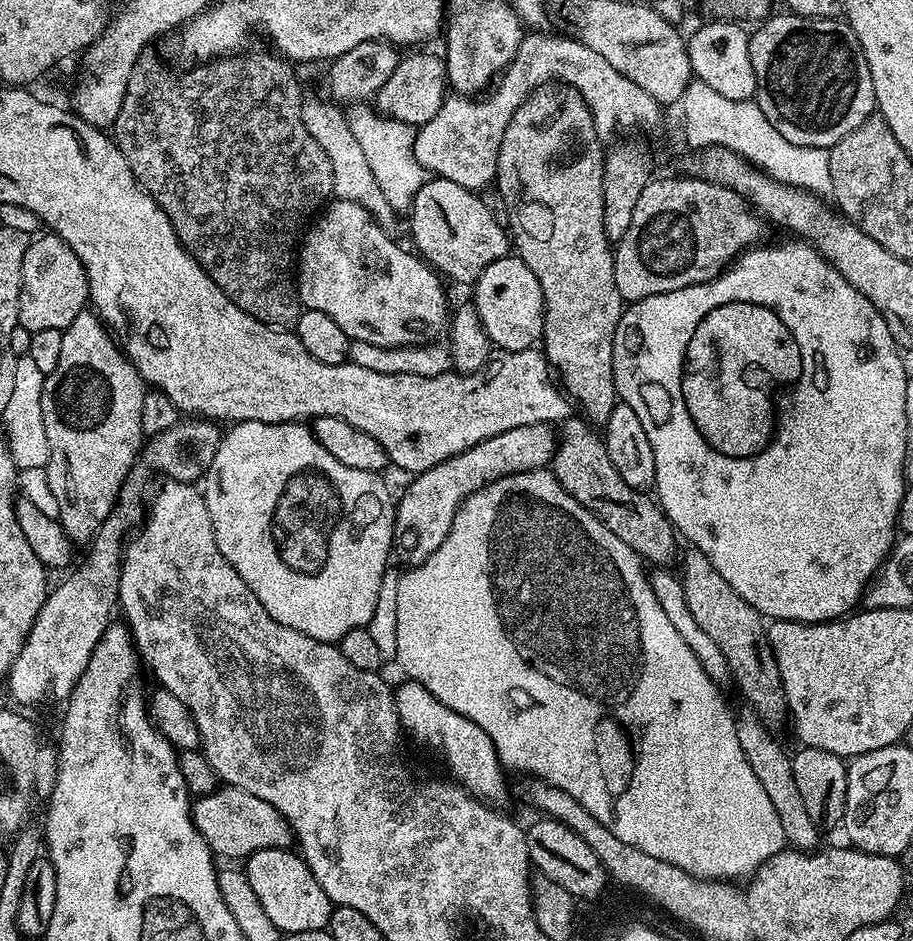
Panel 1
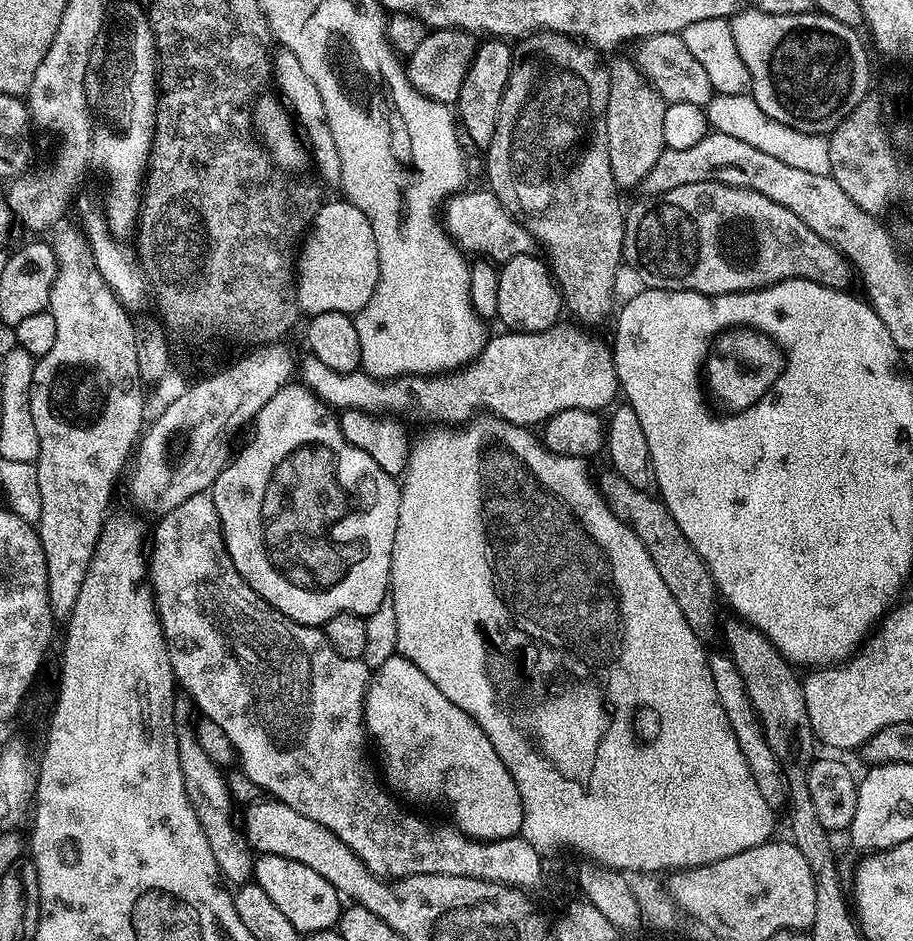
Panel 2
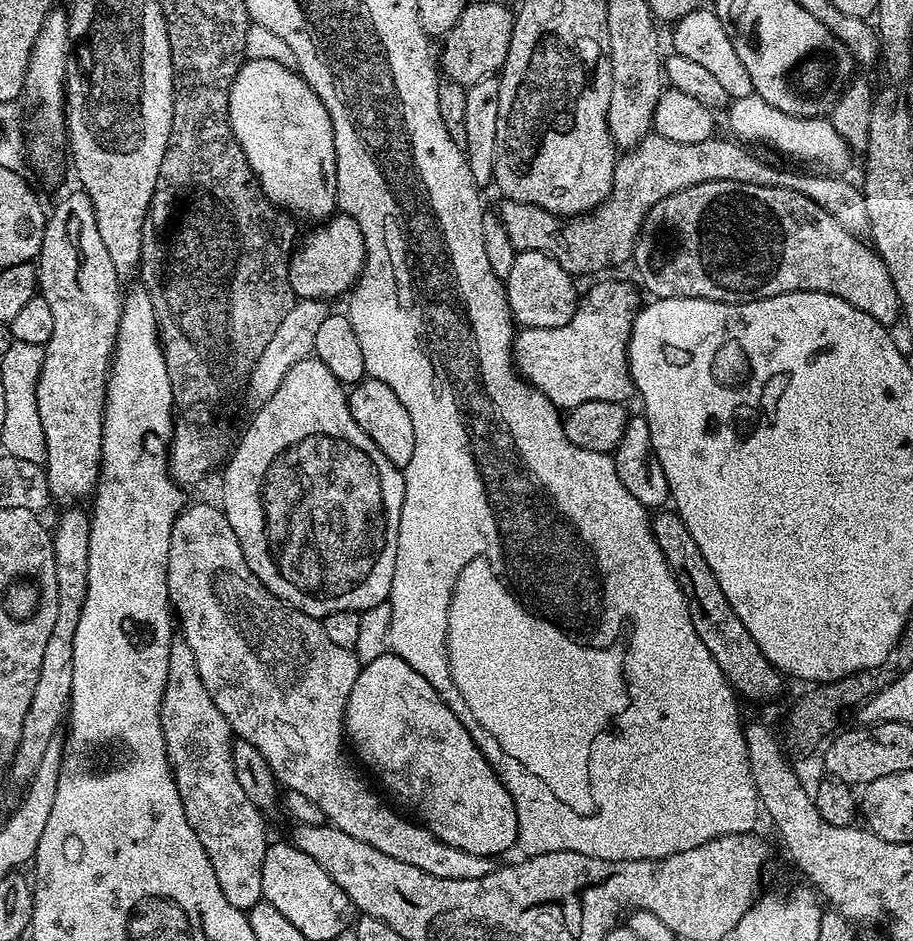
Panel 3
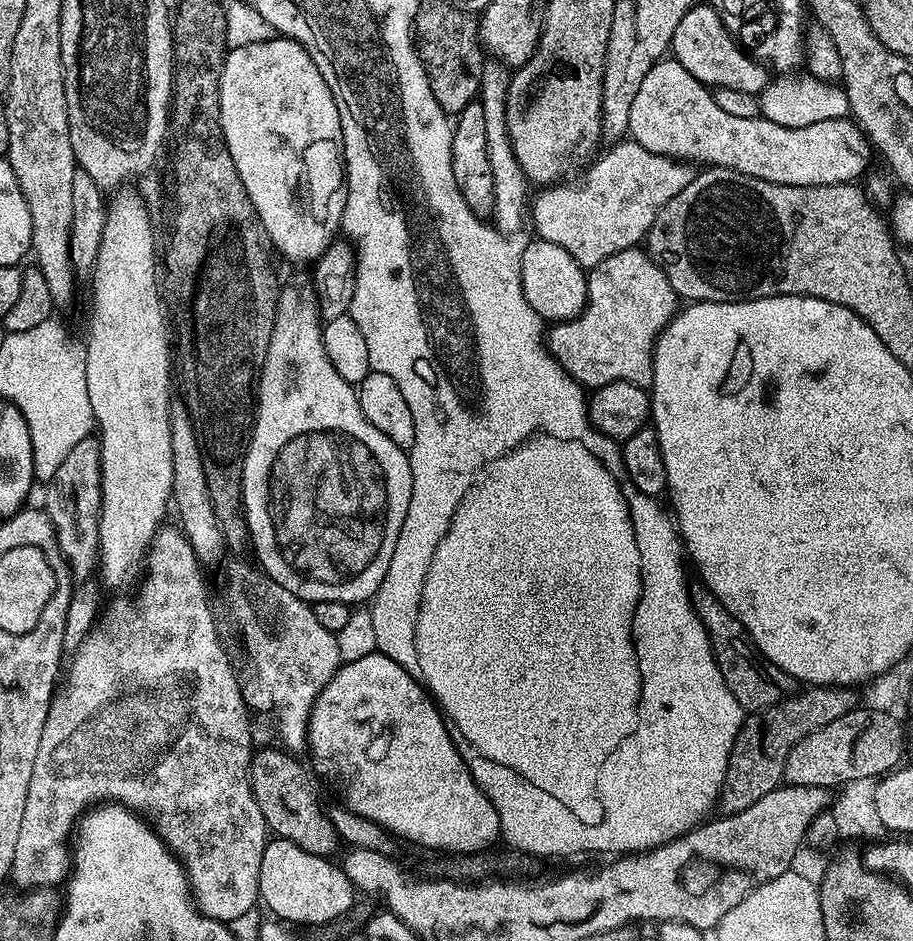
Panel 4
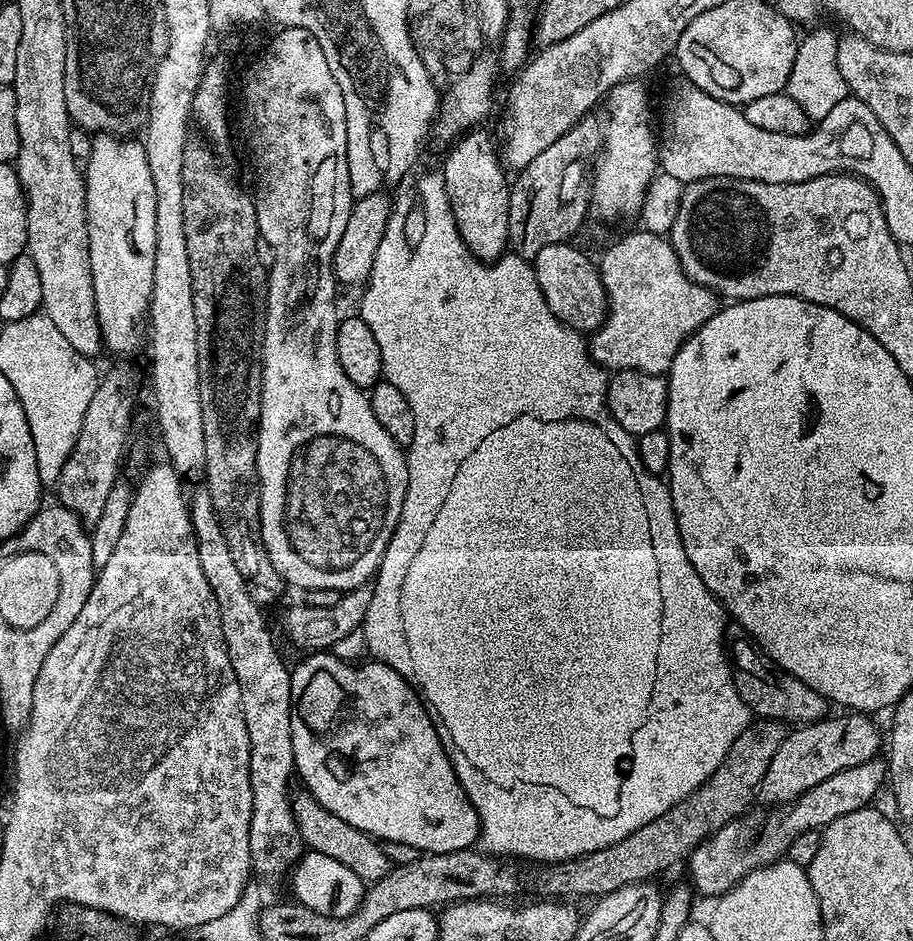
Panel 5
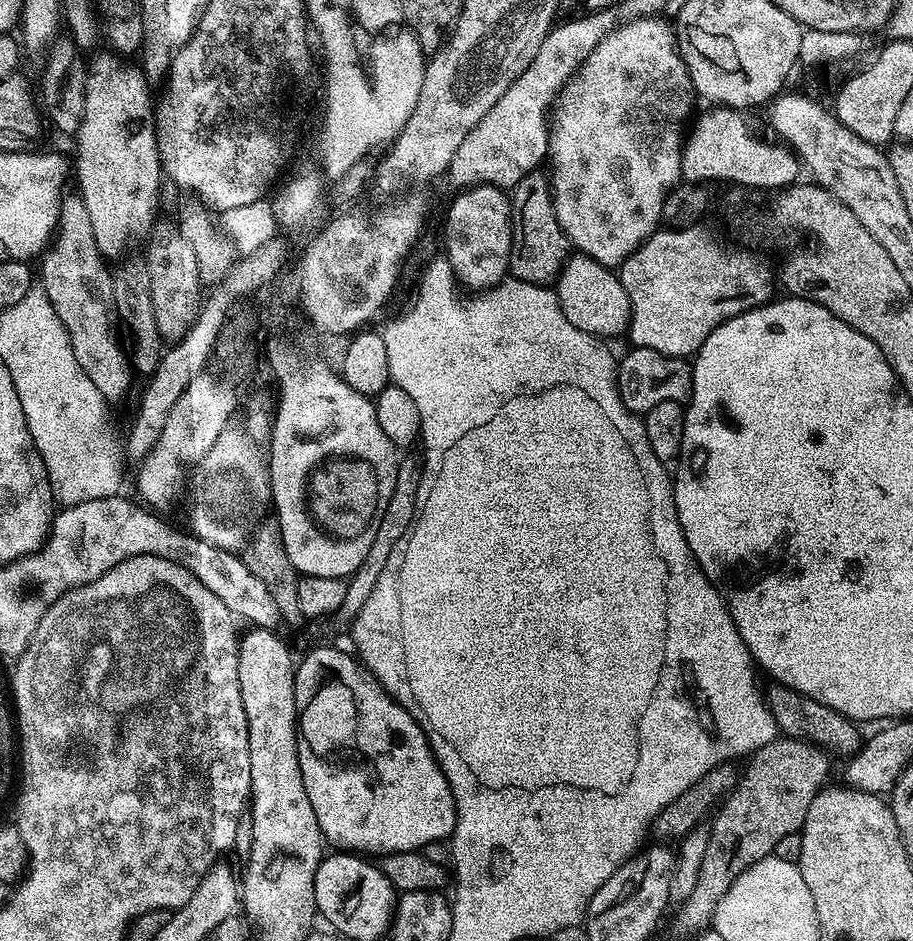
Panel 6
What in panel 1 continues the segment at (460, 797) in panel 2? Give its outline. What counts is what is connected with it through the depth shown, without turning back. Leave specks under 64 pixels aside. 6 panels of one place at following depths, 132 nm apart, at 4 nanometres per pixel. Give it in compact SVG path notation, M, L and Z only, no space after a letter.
M405 679L404 684L395 685L394 699L396 702L396 713L400 719L401 729L408 732L416 740L421 740L428 748L433 748L436 752L444 755L444 760L448 763L448 768L453 772L455 783L461 788L467 788L468 792L475 796L477 800L483 800L485 804L500 806L500 803L510 796L510 784L504 779L506 769L500 763L494 742L482 726L470 722L462 714L450 710L426 686L422 686L417 680Z

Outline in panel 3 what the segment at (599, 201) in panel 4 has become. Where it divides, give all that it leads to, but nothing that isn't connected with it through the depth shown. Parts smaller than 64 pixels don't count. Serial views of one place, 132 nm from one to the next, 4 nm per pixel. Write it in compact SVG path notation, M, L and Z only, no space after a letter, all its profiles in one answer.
M650 134L640 145L637 146L637 148L627 149L627 151L625 151L623 155L617 159L616 169L612 175L612 189L610 190L607 198L605 198L605 200L600 203L598 207L592 209L591 212L585 212L578 216L570 216L565 218L562 216L556 216L552 212L547 212L545 208L539 208L536 204L523 204L517 200L505 199L503 201L504 205L502 205L501 208L498 208L500 221L504 224L504 228L506 230L506 234L510 238L510 242L515 246L517 250L521 252L541 252L547 256L552 256L556 261L558 261L558 263L561 264L563 268L566 269L567 272L573 274L579 274L579 272L600 272L603 270L603 268L612 268L615 266L615 264L626 263L627 260L629 263L629 261L633 259L634 253L636 251L636 239L640 233L642 222L646 218L646 214L649 210L651 210L651 208L658 206L658 202L662 202L662 198L666 198L670 194L674 194L678 190L686 190L690 186L698 186L702 182L714 182L715 180L733 180L734 182L750 182L751 184L758 184L760 186L789 188L798 194L802 194L806 198L810 198L810 202L814 202L818 206L822 206L822 210L826 210L826 214L830 214L834 218L838 218L838 222L842 222L842 226L846 231L854 232L857 234L864 234L869 231L869 224L867 222L866 216L866 202L864 201L864 196L861 192L861 189L857 187L855 183L852 185L848 180L839 180L839 178L836 177L839 175L836 174L820 174L824 176L803 176L803 174L800 172L787 172L787 170L784 168L775 168L774 165L767 164L767 162L764 160L759 160L759 158L756 157L750 149L748 149L751 147L745 146L743 143L737 142L735 139L727 139L728 140L719 140L719 138L713 138L711 140L703 140L697 144L691 144L690 142L670 142L670 138L662 138L661 136Z

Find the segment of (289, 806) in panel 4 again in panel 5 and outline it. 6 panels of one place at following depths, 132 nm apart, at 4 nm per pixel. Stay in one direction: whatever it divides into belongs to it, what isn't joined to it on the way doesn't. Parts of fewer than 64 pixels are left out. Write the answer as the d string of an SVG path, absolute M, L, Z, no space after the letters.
M300 790L293 795L292 809L298 822L298 830L302 834L305 845L318 854L326 854L326 858L334 858L334 862L342 862L349 870L354 870L365 885L371 885L386 878L394 868L391 858L384 853L384 844L375 836L367 836L362 830L350 826L350 822L342 822L338 814L330 814L314 799L307 790Z

